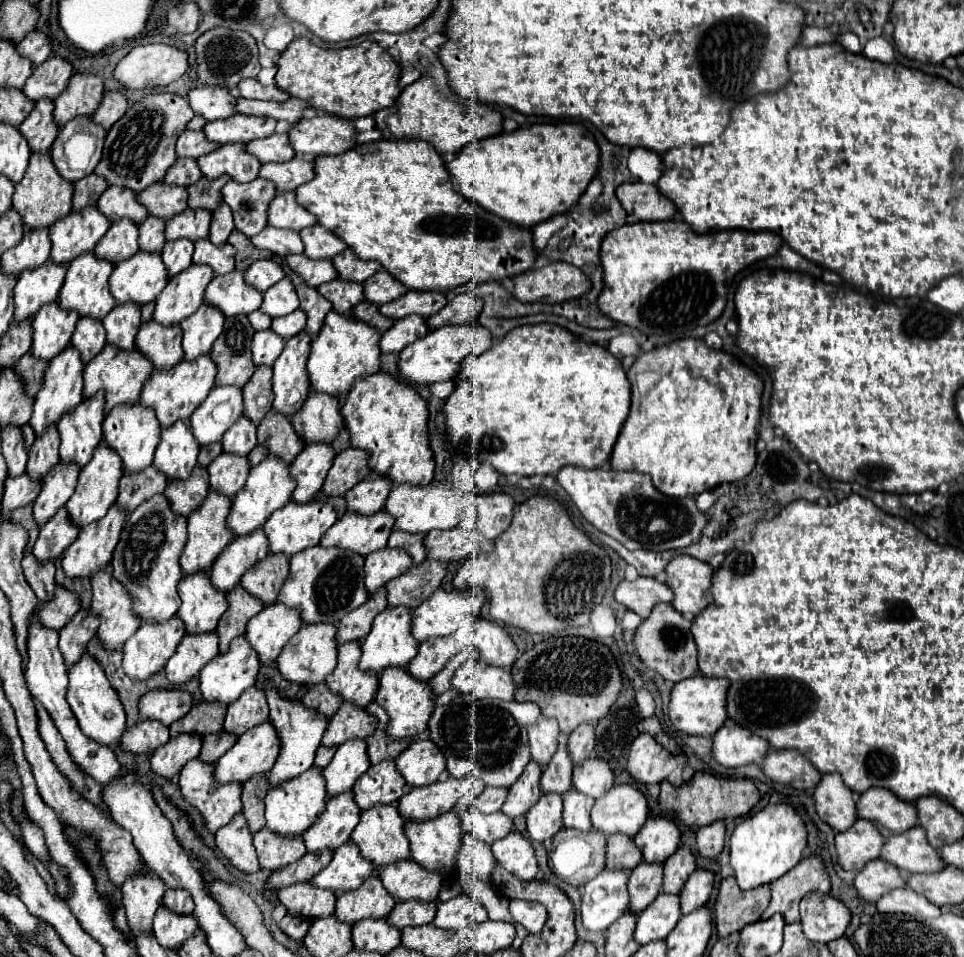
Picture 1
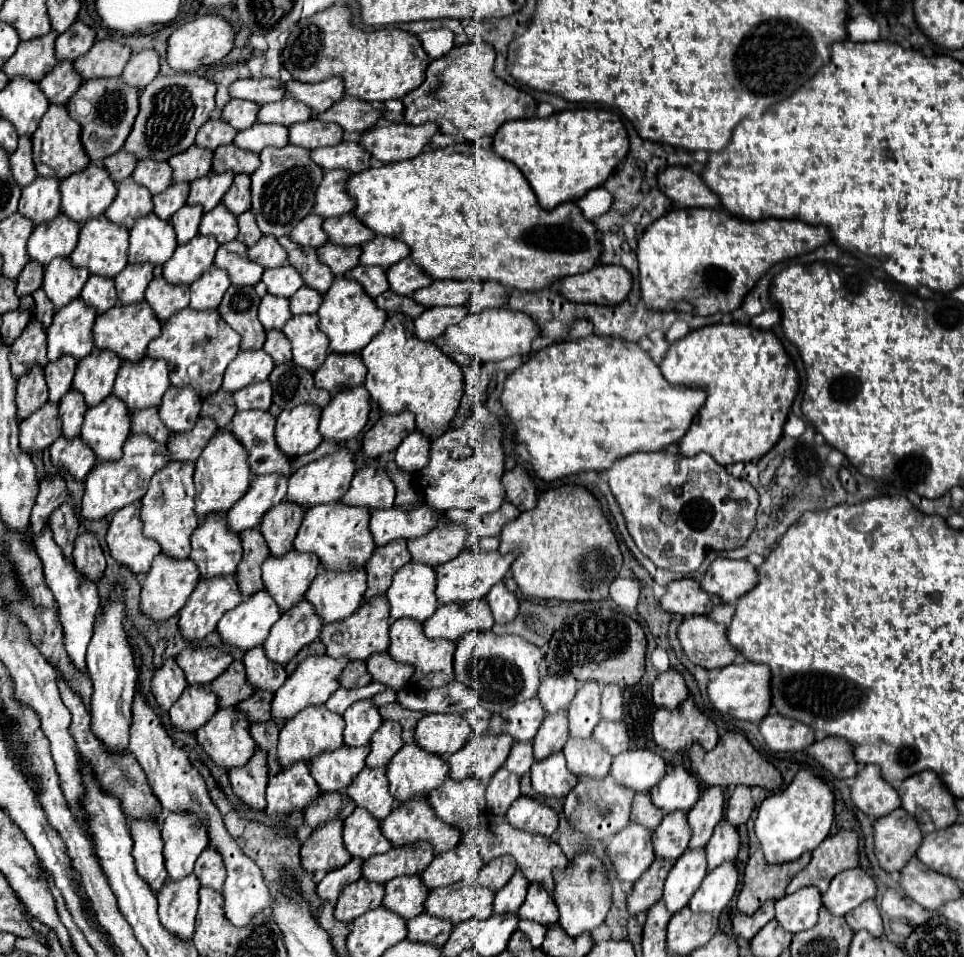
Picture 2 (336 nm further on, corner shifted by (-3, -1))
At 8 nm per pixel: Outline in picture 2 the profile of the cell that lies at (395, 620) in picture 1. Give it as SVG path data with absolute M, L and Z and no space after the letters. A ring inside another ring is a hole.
M406 563L396 571L386 597L390 601L390 619L412 617L424 623L438 609L436 599L436 573L426 563Z

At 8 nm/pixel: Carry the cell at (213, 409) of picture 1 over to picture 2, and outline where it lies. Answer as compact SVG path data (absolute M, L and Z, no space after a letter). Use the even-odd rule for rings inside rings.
M264 349L240 351L236 355L236 359L230 363L230 367L226 369L222 389L234 393L234 391L246 387L248 383L268 379L272 369L274 369L274 361Z

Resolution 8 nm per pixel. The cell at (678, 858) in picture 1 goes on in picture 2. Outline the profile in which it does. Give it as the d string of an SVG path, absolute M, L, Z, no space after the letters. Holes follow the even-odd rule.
M704 787L700 799L688 813L692 827L690 847L704 847L714 831L714 825L722 819L724 813L724 789L722 787Z

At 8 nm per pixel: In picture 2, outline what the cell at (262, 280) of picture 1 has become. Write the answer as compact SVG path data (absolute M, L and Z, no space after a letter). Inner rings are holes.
M262 235L262 239L248 249L248 257L254 259L256 263L262 263L266 269L284 265L288 261L286 249L278 243L274 235Z

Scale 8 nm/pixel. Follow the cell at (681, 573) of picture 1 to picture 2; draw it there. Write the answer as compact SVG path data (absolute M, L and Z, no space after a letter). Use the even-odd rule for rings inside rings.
M718 557L710 565L700 585L704 591L720 595L724 603L734 605L756 583L758 583L758 571L750 561L746 559L734 561L734 559Z

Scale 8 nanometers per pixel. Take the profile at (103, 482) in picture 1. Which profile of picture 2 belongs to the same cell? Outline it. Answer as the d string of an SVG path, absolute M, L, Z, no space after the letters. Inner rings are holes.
M116 395L88 407L82 423L82 439L94 449L100 461L114 461L122 455L122 443L130 435L130 411Z

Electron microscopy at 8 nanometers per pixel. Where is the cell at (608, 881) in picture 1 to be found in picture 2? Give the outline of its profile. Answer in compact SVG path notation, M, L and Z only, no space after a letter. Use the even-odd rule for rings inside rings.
M628 823L608 841L608 857L612 859L622 883L636 883L638 877L652 865L652 829L640 823Z

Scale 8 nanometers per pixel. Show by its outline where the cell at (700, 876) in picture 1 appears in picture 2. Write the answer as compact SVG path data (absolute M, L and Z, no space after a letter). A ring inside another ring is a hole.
M722 819L714 827L714 835L710 837L706 845L708 869L718 867L726 859L734 859L738 853L738 847L740 847L740 837L738 837L736 827L732 823L726 823L726 819Z

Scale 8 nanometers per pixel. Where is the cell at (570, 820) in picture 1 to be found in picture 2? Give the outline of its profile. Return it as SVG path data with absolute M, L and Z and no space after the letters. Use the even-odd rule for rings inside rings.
M570 737L562 751L570 765L570 771L574 771L578 777L588 775L594 779L602 779L610 771L612 757L604 751L604 747L594 737L588 739Z

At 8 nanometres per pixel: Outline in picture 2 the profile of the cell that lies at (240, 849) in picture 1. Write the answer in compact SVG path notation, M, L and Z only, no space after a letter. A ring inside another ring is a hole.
M260 747L254 749L250 761L242 767L230 769L230 783L234 793L250 807L266 807L266 785L268 785L268 759L266 751Z

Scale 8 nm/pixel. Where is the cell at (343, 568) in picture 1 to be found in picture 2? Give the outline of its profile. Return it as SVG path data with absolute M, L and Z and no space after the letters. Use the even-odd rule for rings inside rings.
M342 501L314 505L304 513L302 525L294 539L294 549L316 553L320 557L320 563L328 569L348 571L352 565L364 567L376 547L372 541L372 533L368 529L368 521L370 511L364 505L346 505Z

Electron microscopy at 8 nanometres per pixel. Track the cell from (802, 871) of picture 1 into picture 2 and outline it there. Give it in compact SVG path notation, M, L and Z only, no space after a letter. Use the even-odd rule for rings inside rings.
M838 831L832 837L826 837L814 851L812 861L806 869L802 869L786 887L786 893L794 893L800 887L820 887L822 893L828 891L830 881L852 867L858 867L858 833L854 831Z

